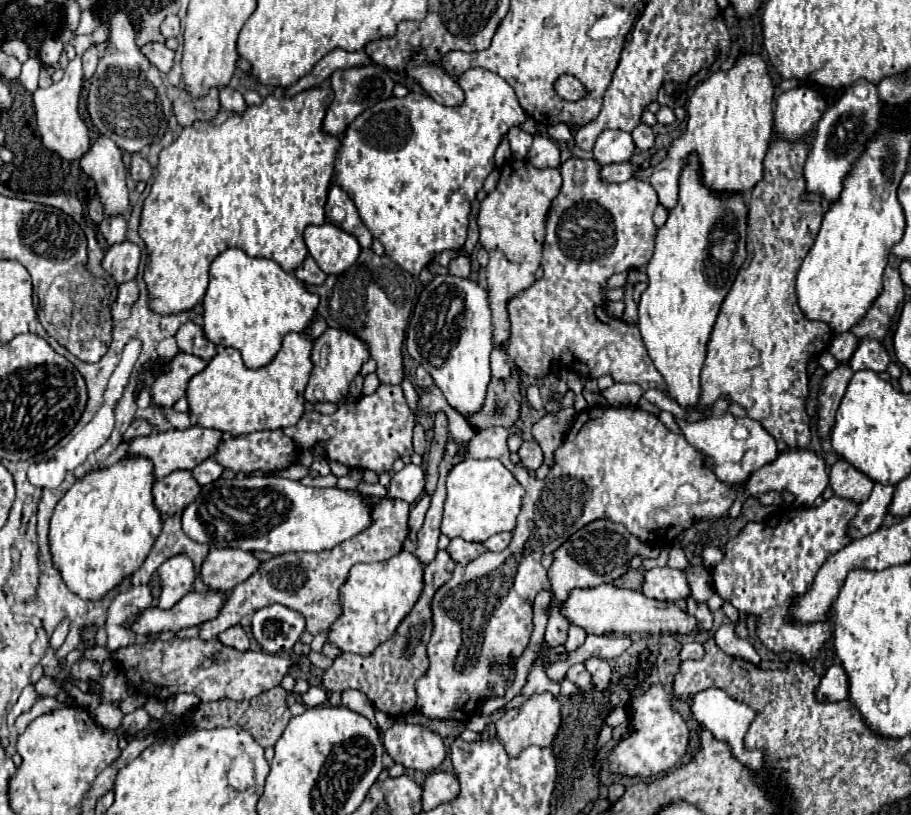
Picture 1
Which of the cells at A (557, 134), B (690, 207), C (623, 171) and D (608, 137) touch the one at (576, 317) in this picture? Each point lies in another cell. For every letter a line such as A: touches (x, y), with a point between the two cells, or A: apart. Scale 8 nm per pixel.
A: apart
B: touches (651, 358)
C: touches (612, 182)
D: touches (597, 161)

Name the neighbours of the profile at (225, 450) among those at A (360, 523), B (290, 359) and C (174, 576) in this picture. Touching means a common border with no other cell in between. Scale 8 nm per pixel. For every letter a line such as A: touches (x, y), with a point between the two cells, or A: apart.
A: touches (245, 474)
B: touches (252, 432)
C: apart

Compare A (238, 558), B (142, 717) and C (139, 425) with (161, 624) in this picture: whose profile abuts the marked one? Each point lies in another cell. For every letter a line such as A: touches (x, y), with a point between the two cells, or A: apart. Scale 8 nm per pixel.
A: touches (218, 590)
B: apart
C: apart

